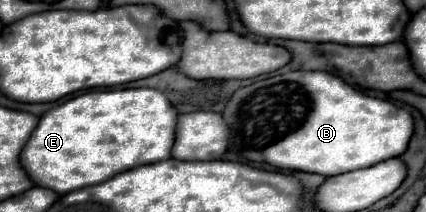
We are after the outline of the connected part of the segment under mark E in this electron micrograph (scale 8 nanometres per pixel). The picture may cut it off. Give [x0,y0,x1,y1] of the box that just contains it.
[21,89,179,195]

